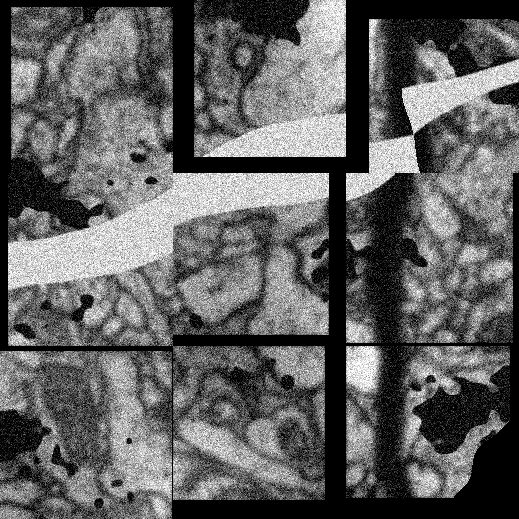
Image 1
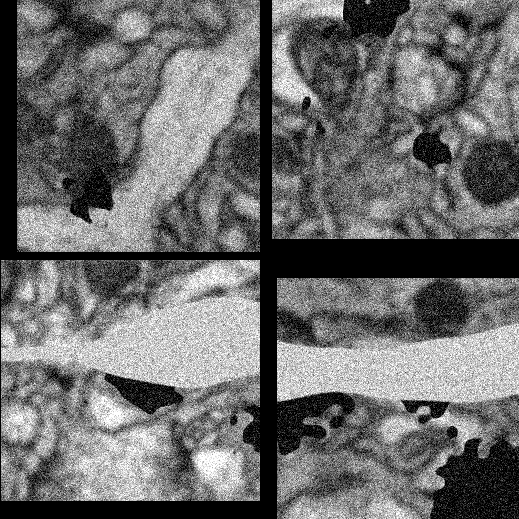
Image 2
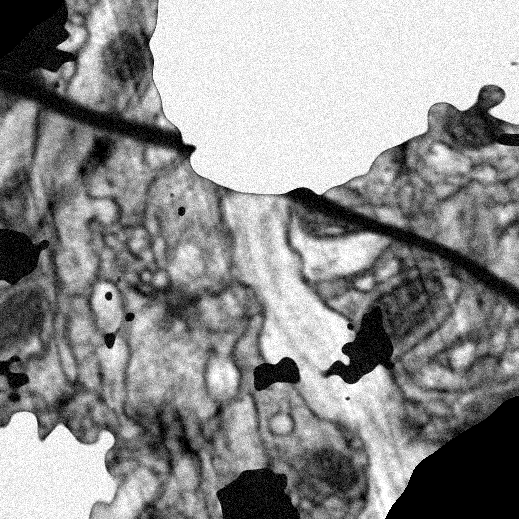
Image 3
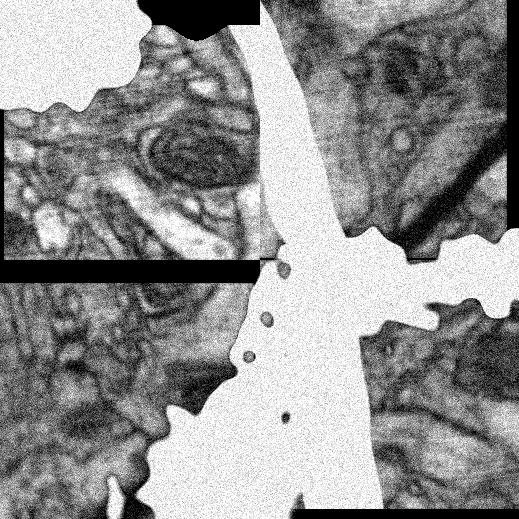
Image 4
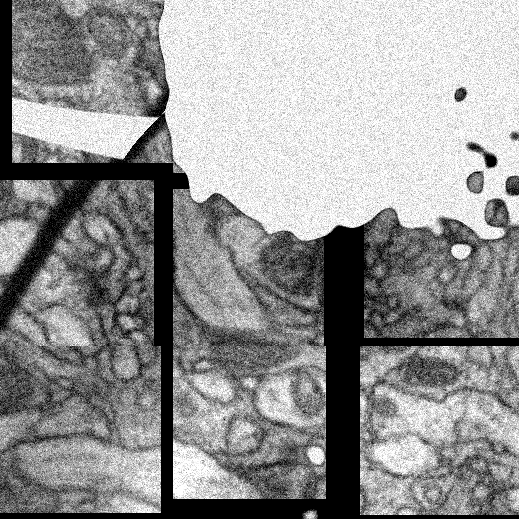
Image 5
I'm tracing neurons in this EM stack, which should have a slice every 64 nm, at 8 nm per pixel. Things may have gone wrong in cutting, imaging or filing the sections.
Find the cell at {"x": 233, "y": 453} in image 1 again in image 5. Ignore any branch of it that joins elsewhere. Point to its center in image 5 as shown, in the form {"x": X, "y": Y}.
{"x": 404, "y": 455}

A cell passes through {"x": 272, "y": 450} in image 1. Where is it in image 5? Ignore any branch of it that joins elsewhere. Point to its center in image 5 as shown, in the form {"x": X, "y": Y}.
{"x": 299, "y": 399}

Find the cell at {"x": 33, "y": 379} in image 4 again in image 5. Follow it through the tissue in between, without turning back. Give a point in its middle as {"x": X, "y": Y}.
{"x": 479, "y": 351}

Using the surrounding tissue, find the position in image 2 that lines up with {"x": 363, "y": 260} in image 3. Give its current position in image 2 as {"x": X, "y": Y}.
{"x": 291, "y": 102}

